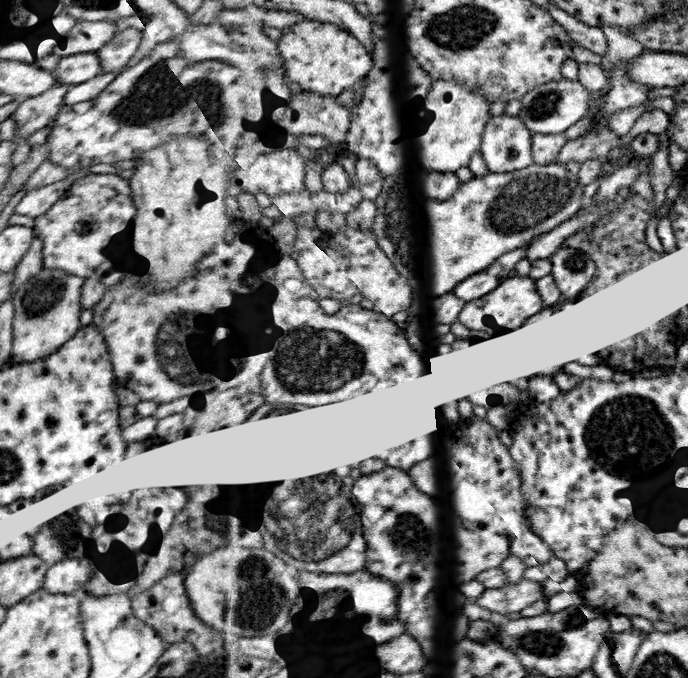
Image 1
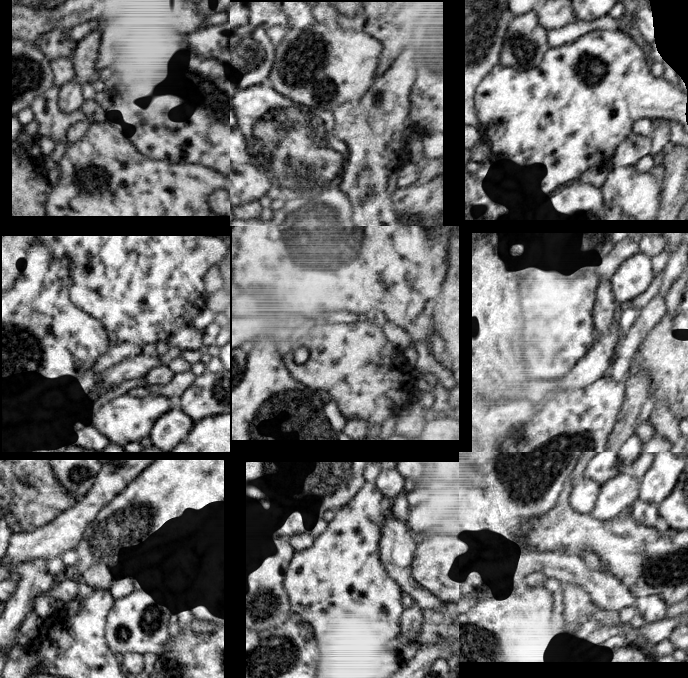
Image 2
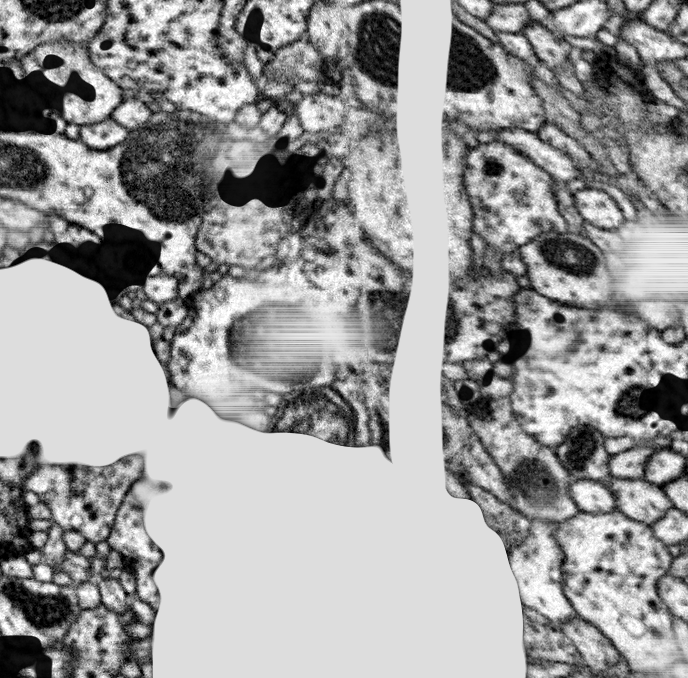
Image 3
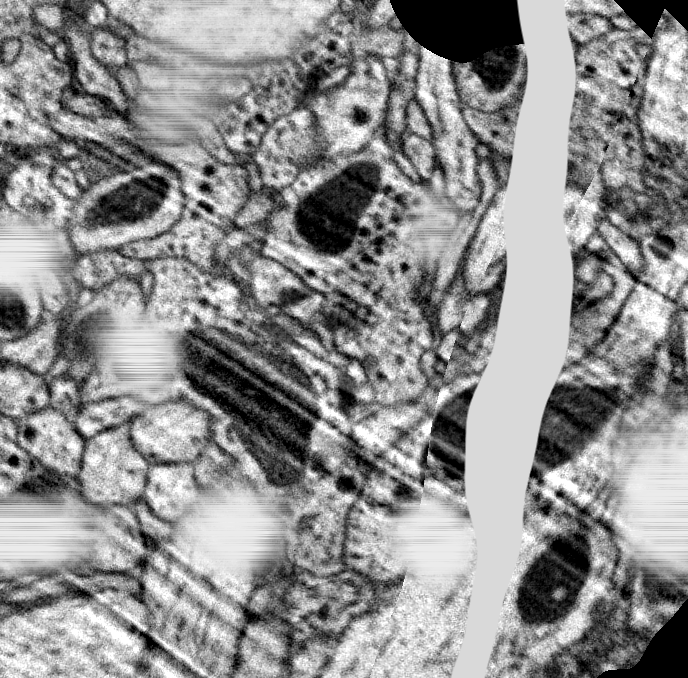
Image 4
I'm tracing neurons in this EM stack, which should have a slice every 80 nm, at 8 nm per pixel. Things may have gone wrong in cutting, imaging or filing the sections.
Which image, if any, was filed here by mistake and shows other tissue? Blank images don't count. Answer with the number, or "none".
4

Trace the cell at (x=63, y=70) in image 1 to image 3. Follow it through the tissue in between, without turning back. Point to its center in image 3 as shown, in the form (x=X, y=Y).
(x=514, y=18)

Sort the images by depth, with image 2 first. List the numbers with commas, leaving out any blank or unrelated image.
2, 3, 1

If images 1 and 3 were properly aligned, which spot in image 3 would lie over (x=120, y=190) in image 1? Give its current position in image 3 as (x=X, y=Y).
(x=483, y=158)

